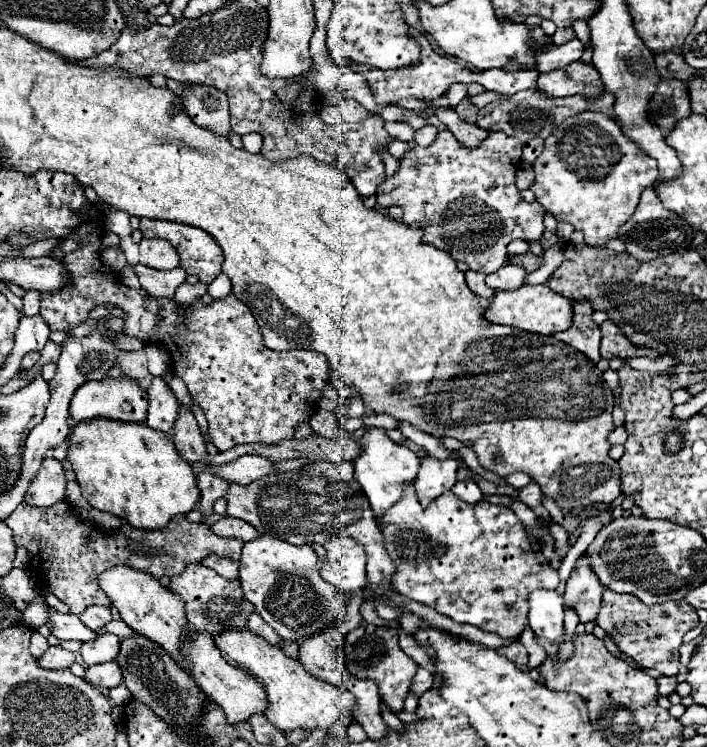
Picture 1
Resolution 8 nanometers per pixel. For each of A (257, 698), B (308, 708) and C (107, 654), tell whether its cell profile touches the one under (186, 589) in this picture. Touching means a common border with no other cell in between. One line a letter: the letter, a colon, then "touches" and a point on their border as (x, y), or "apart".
A: touches (203, 631)
B: touches (228, 629)
C: apart

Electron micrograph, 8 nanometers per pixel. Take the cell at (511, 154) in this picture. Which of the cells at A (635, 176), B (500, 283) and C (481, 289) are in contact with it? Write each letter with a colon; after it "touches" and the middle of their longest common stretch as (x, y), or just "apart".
A: touches (541, 205)
B: touches (495, 271)
C: touches (477, 271)

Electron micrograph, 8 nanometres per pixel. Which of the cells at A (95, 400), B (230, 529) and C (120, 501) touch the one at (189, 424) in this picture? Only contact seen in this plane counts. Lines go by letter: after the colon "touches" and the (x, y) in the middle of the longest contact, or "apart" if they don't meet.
A: apart
B: apart
C: touches (179, 453)

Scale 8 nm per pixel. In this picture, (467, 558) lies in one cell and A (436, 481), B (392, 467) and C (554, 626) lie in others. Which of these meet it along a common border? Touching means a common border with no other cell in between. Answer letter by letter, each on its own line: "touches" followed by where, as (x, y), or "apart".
A: touches (431, 502)
B: touches (396, 503)
C: touches (528, 597)

